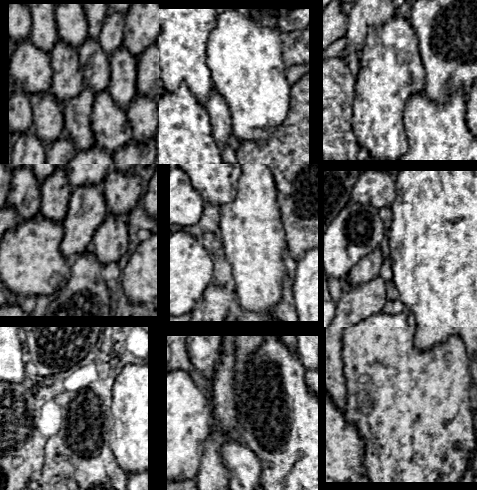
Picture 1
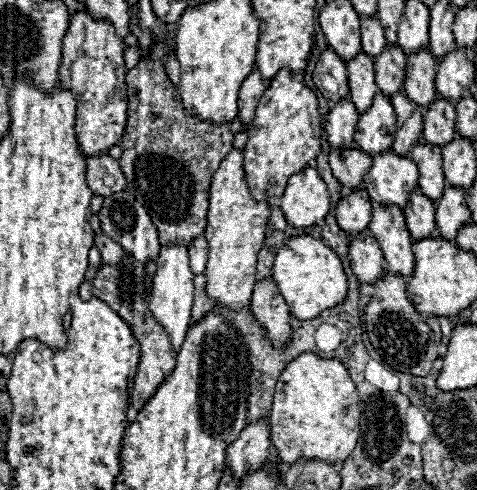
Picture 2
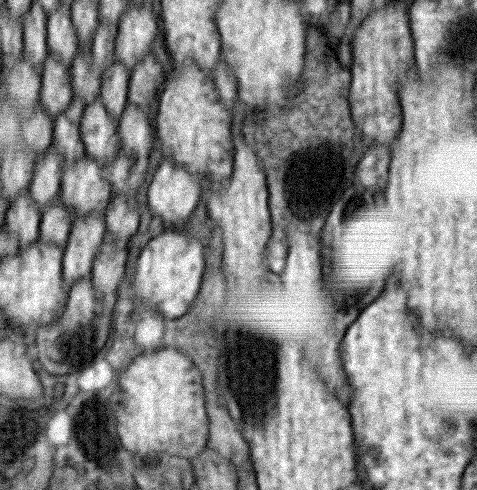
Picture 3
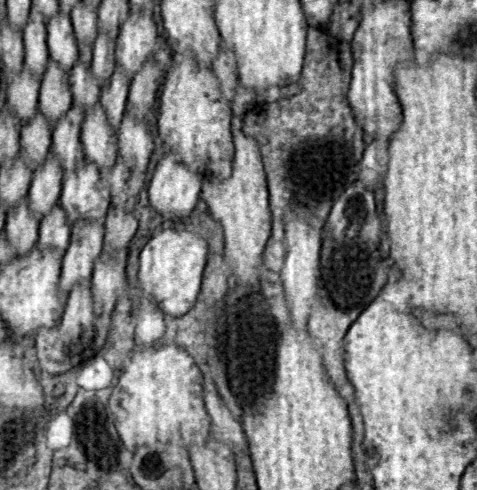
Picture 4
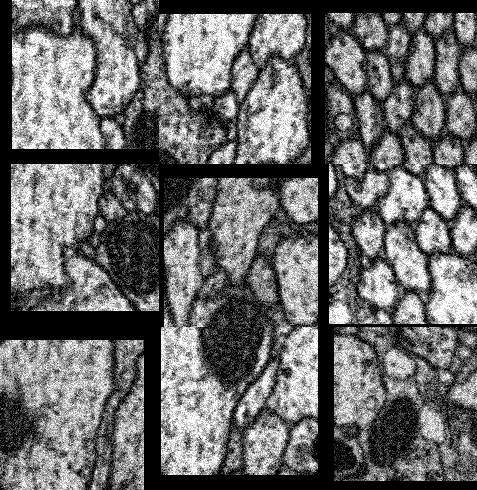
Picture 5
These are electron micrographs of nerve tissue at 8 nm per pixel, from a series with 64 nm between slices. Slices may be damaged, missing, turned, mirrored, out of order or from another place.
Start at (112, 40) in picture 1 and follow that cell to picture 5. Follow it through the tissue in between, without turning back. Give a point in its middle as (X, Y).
(379, 82)

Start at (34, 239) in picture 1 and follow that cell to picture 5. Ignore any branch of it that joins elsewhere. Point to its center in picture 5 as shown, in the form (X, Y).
(455, 306)

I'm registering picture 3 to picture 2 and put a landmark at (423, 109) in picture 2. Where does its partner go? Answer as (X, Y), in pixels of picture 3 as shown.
(53, 109)

